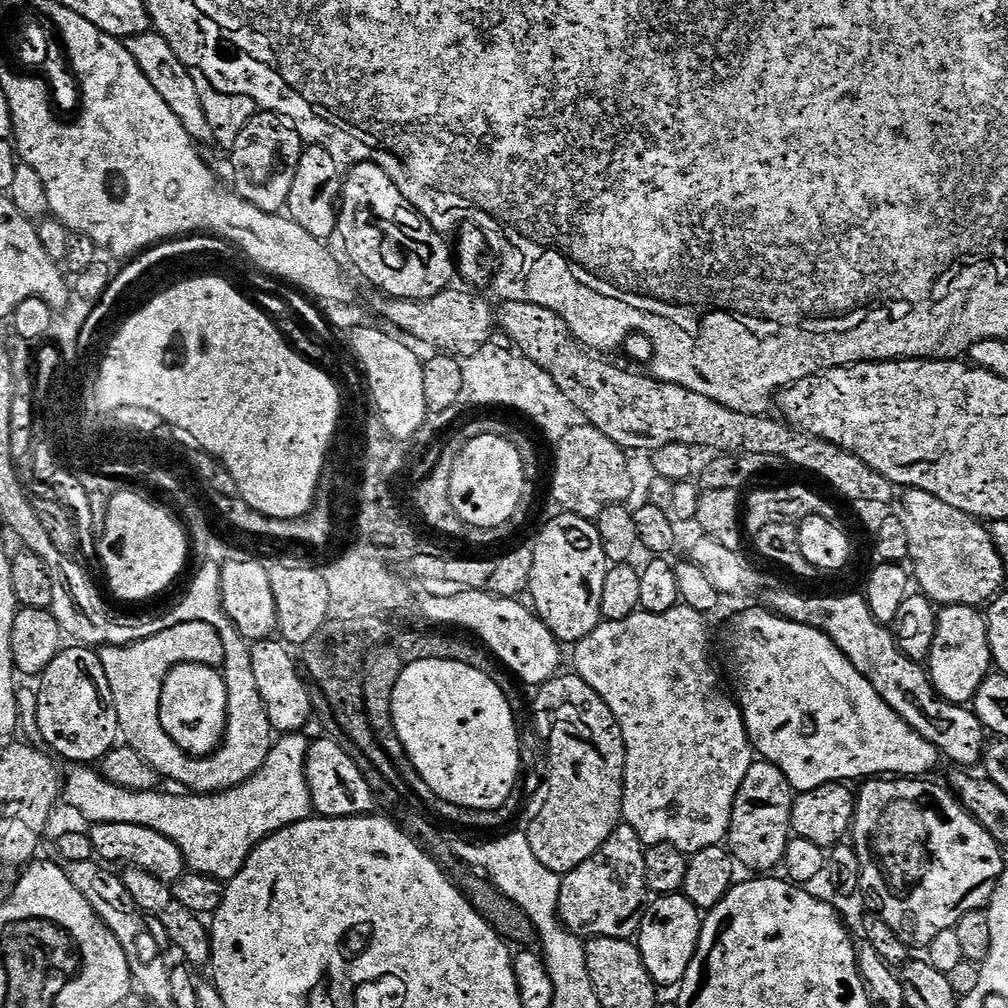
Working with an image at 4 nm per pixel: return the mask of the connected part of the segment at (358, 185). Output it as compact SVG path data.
M353 164L343 177L339 235L344 235L352 264L393 300L425 300L453 287L458 269L453 249L443 235L408 203L385 168L377 164Z

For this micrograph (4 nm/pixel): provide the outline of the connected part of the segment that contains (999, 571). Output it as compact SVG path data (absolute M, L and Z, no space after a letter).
M920 488L904 493L902 517L908 530L909 561L923 595L941 607L987 605L1001 593L1006 562L993 544L991 531L975 517L942 502Z

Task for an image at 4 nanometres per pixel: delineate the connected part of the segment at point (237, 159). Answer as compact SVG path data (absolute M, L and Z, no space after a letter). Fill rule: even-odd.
M267 110L257 111L240 133L235 148L230 152L232 164L236 167L236 195L258 206L258 210L283 213L305 147L306 141L290 117L279 116L278 113Z

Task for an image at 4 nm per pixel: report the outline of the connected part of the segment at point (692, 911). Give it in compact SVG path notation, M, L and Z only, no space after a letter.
M672 893L655 899L638 933L637 945L653 980L661 987L679 985L697 952L701 938L703 913L683 893Z

